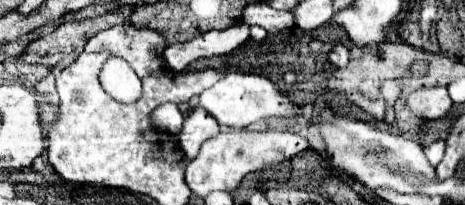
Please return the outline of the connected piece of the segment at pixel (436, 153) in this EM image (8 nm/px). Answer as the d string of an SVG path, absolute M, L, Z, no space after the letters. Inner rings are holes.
M437 139L433 141L431 145L425 145L425 155L427 159L431 161L431 165L437 165L441 159L443 159L443 153L445 153L445 139Z

